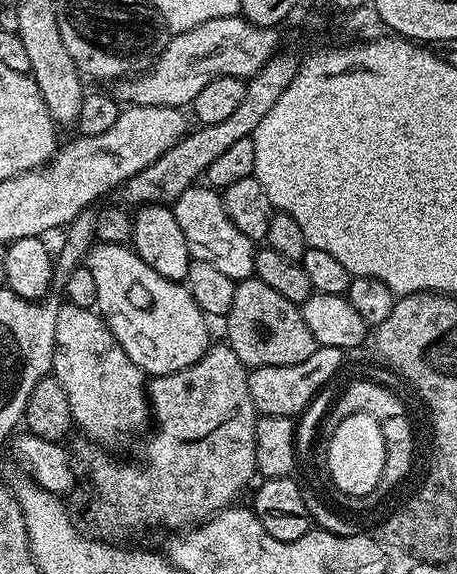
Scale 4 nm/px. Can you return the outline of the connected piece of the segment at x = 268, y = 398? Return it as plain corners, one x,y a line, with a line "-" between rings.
318,346
308,360
283,366
255,366
249,371
250,395
259,415
284,416
297,419
310,409
311,402
321,390
335,381
334,373
342,366
344,351
331,346

